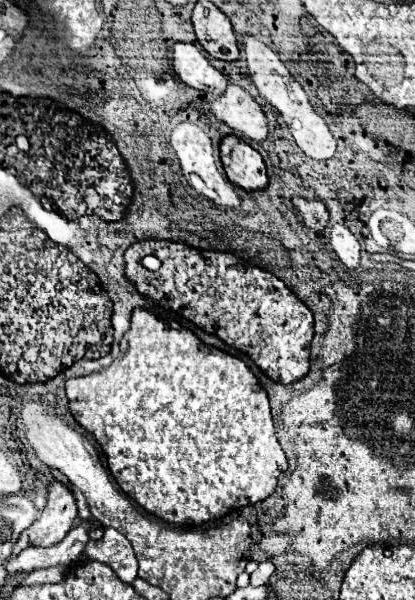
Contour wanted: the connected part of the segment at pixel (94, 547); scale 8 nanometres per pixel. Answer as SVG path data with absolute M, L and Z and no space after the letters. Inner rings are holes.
M105 528L103 538L89 540L83 548L87 560L97 560L107 564L121 582L133 584L137 578L137 558L131 542L117 530Z

